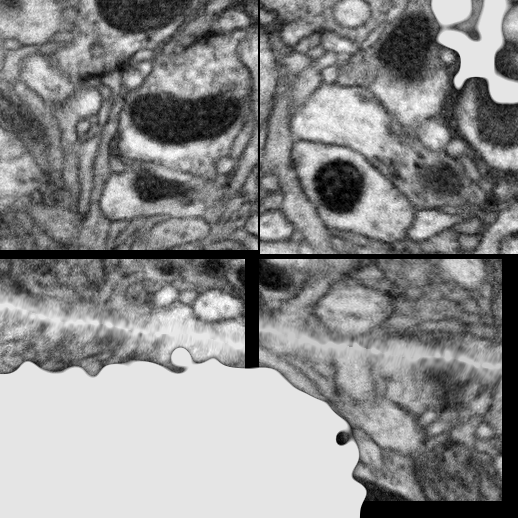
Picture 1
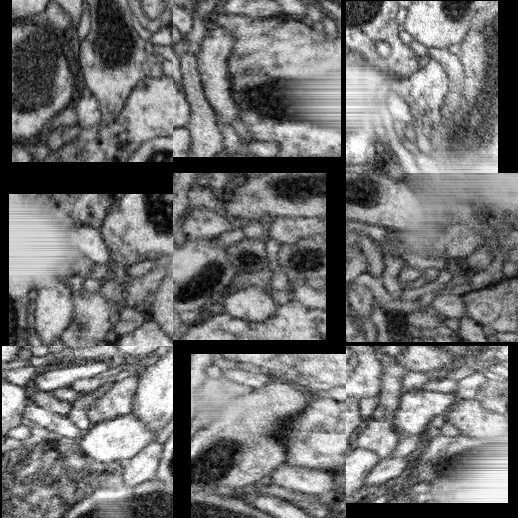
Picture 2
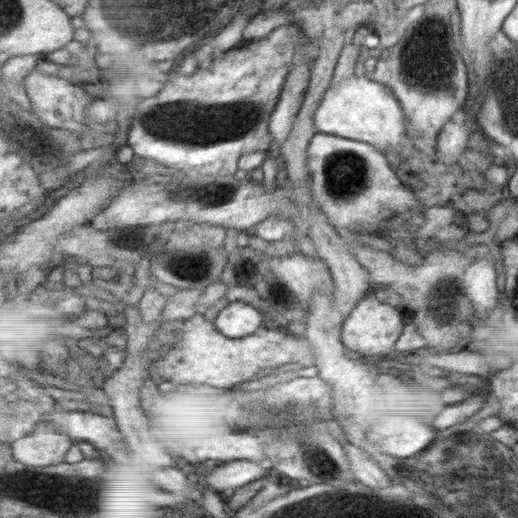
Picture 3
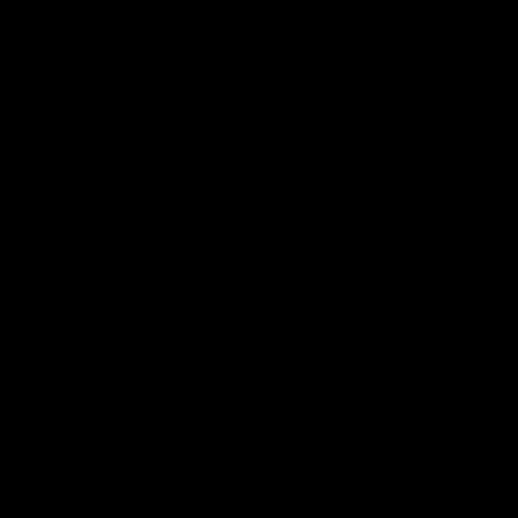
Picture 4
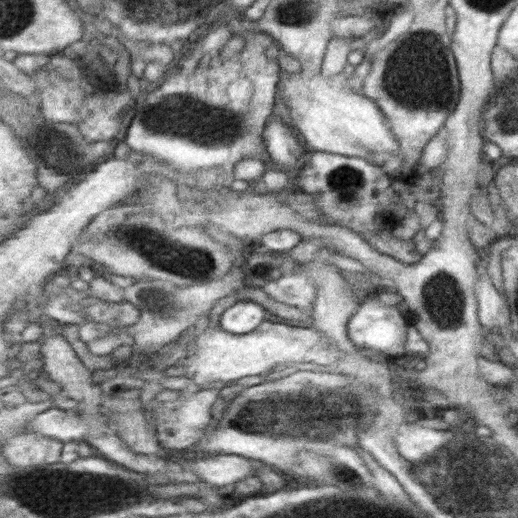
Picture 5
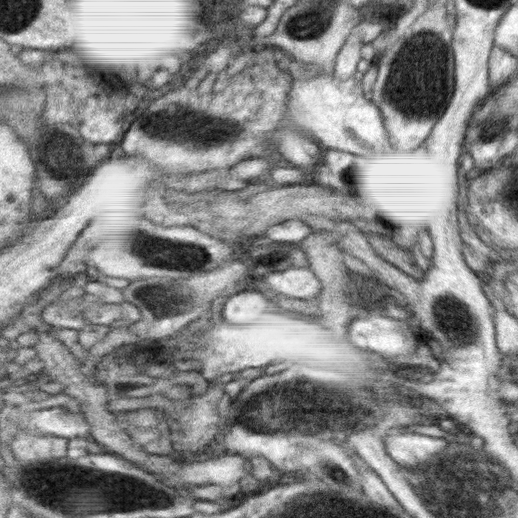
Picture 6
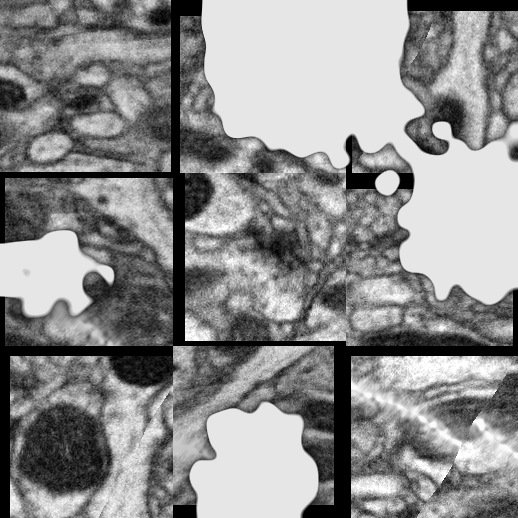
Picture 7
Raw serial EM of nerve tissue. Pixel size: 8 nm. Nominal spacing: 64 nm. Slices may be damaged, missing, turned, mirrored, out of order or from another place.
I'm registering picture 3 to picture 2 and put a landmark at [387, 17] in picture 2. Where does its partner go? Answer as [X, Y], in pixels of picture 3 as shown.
[96, 29]

